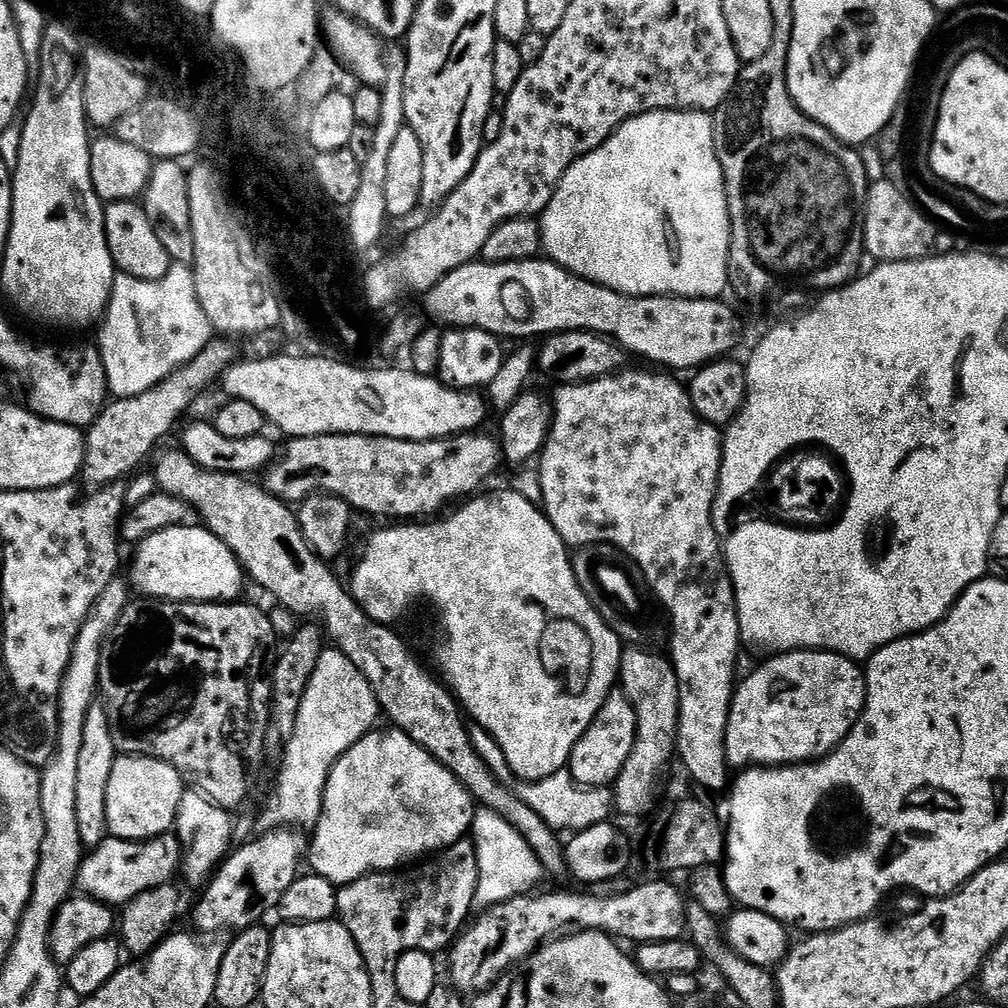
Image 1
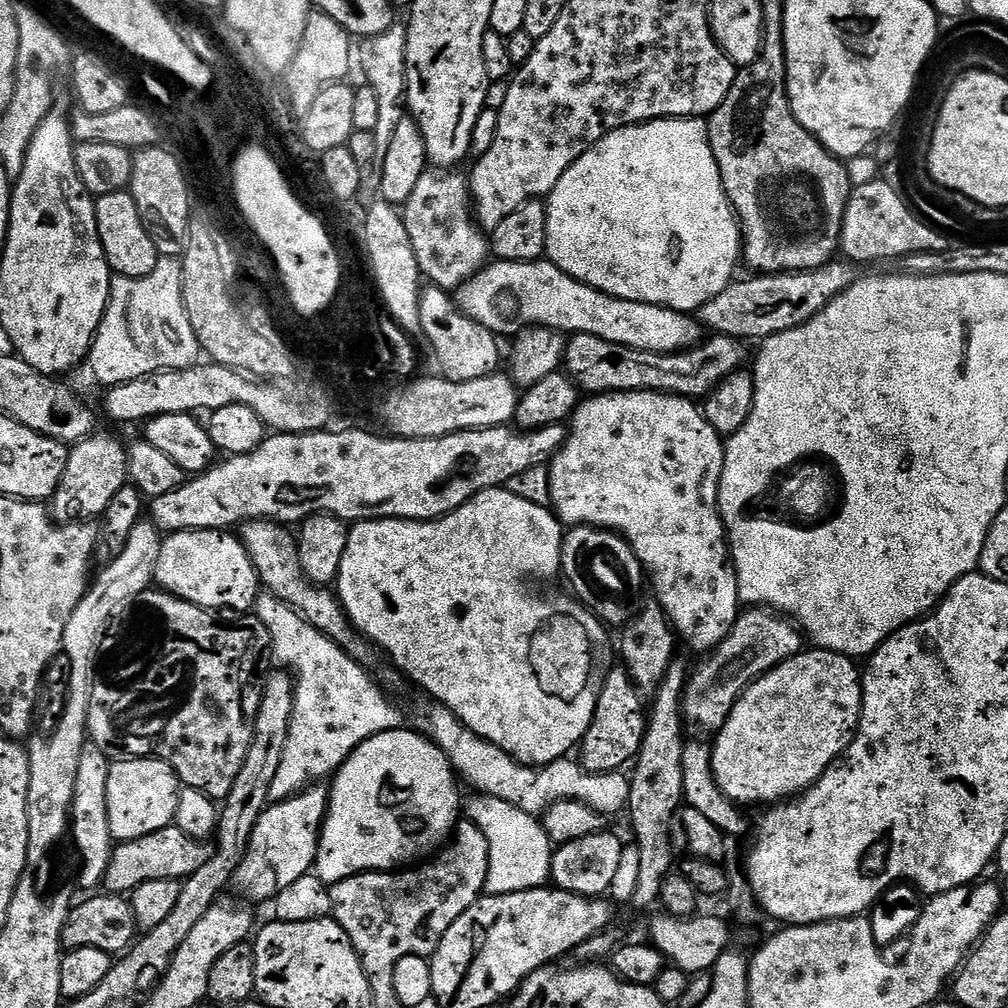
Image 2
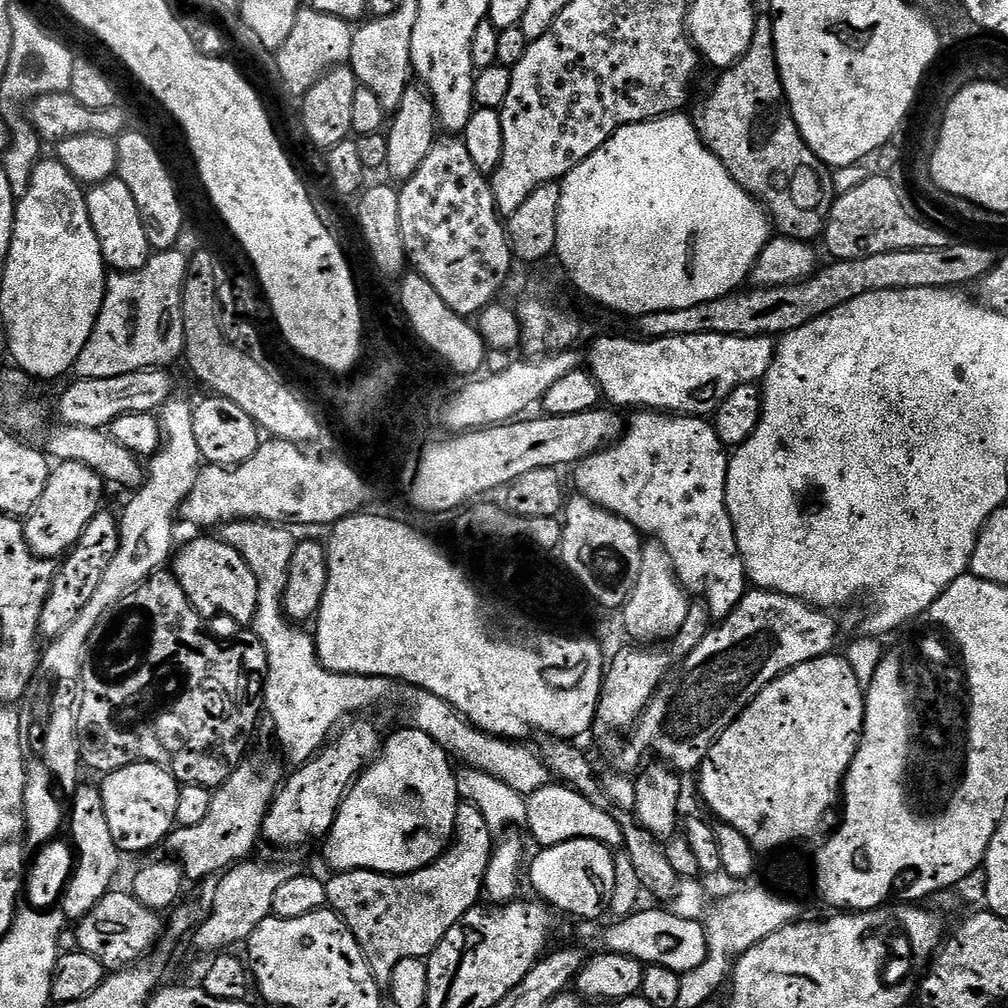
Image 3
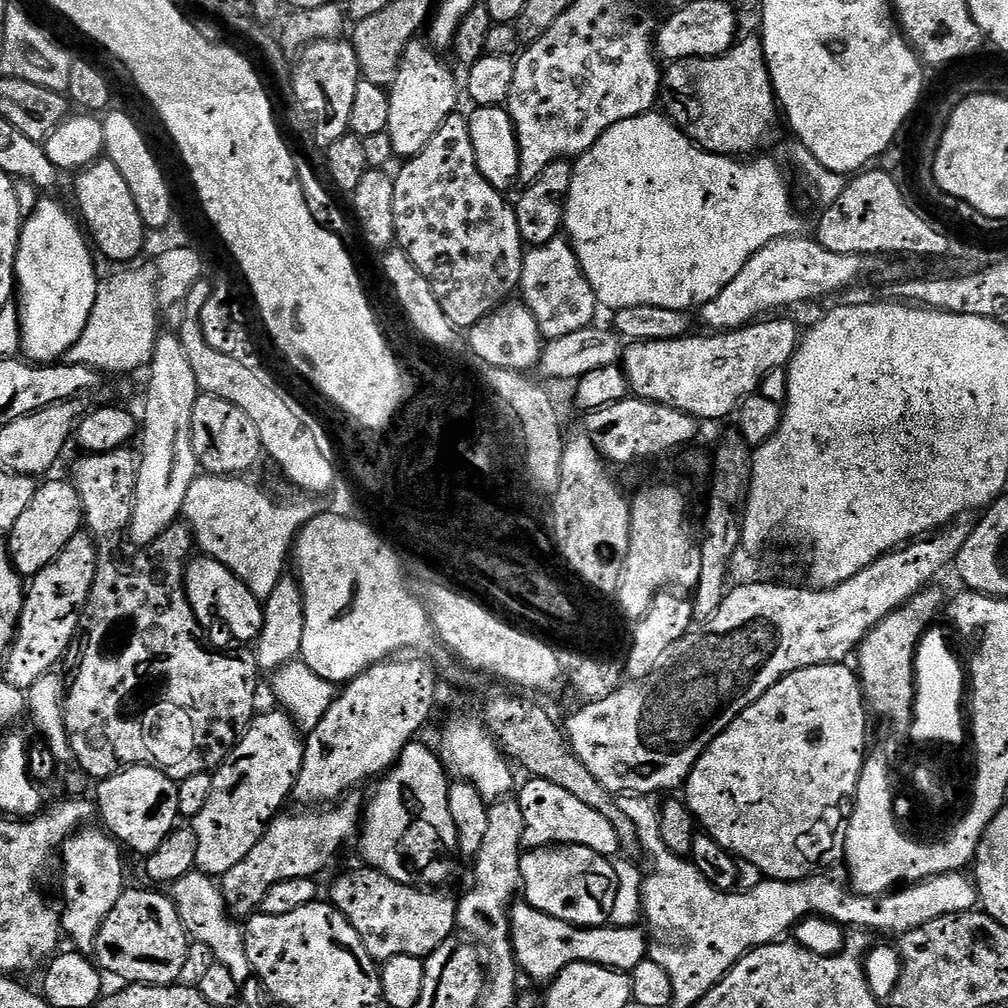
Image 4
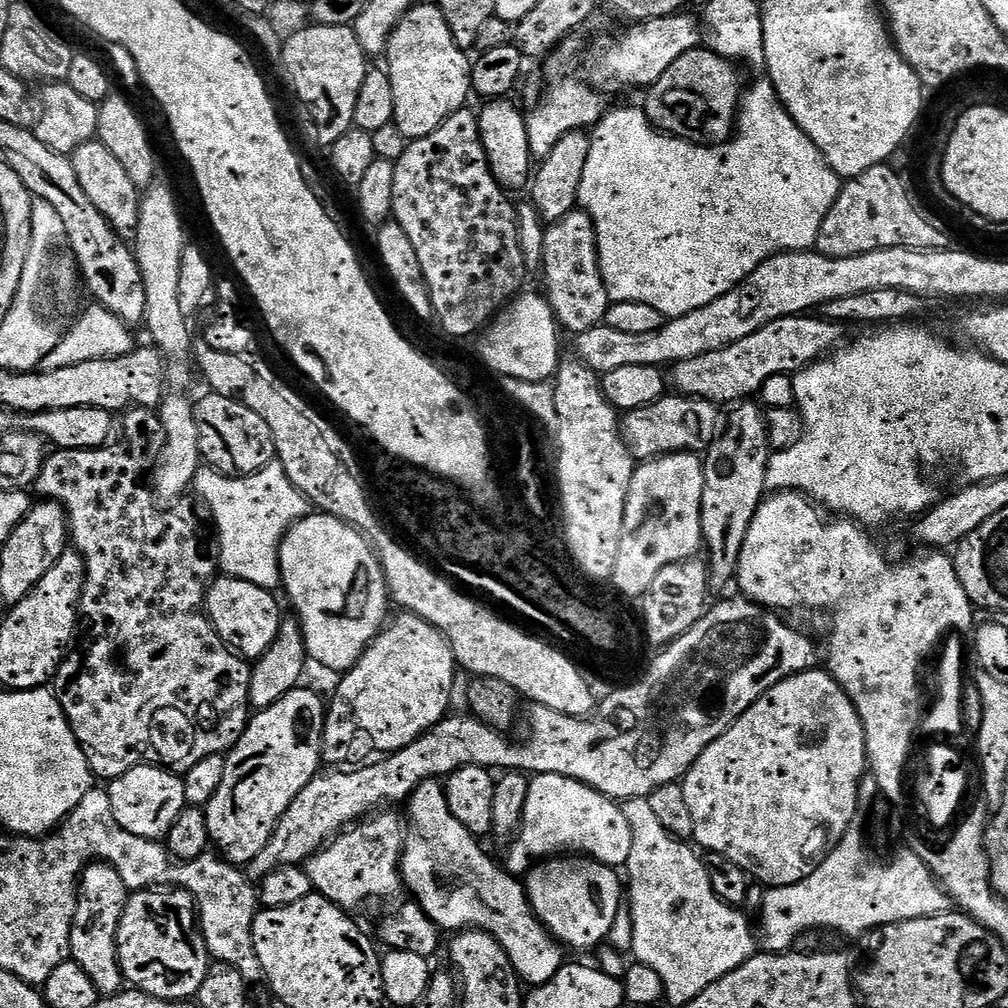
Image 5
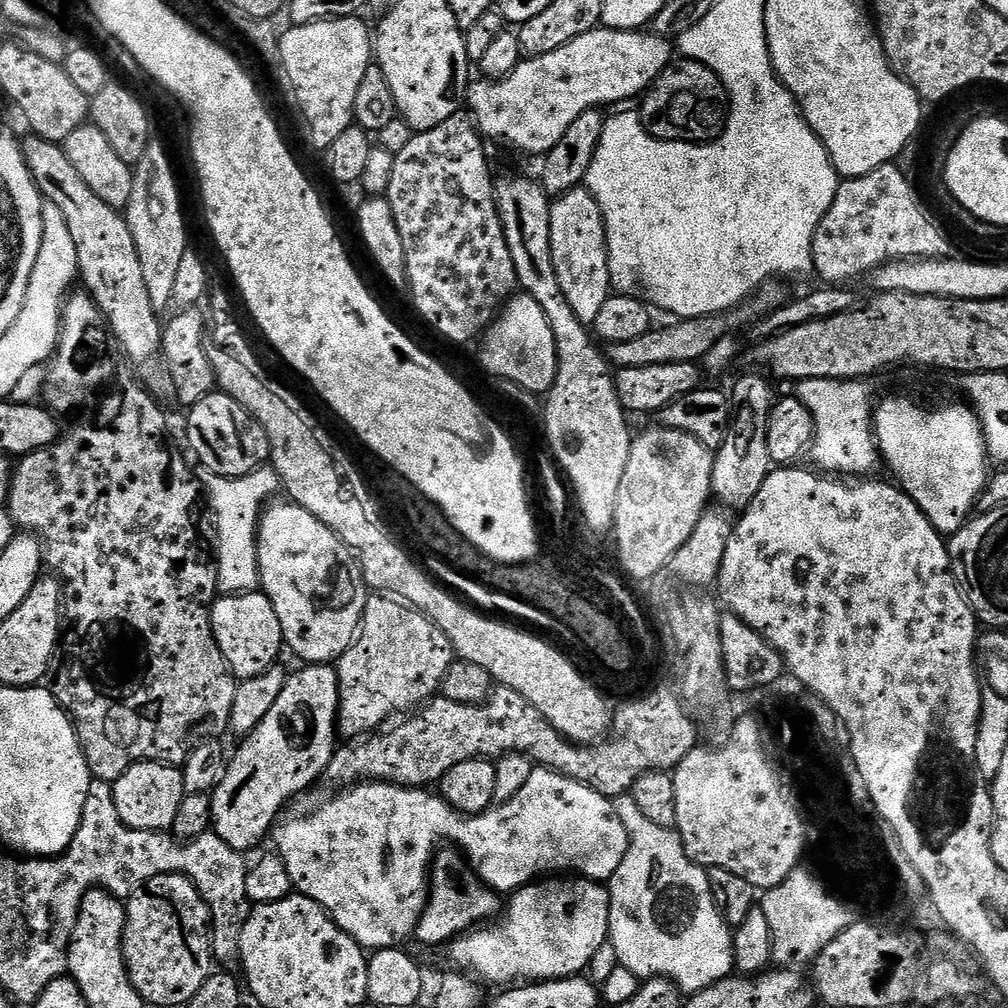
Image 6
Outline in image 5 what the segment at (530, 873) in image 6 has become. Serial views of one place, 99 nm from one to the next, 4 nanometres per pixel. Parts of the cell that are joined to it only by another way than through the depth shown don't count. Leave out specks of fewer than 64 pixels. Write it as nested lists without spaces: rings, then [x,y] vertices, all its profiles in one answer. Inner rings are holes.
[[[558,774],[533,775],[528,781],[530,794],[526,794],[524,816],[520,819],[520,827],[515,833],[512,845],[508,848],[508,869],[511,875],[520,878],[532,871],[533,867],[549,858],[561,854],[579,854],[589,860],[597,860],[599,864],[617,870],[623,869],[630,858],[630,824],[626,822],[623,807],[617,801],[603,796],[598,790],[578,782],[574,778],[566,778]],[[384,810],[351,825],[307,860],[303,870],[312,883],[315,895],[325,896],[330,903],[336,904],[340,909],[353,910],[352,908],[362,907],[367,900],[380,900],[383,896],[392,896],[396,891],[401,891],[402,877],[398,865],[402,851],[402,820],[392,812],[395,811]]]

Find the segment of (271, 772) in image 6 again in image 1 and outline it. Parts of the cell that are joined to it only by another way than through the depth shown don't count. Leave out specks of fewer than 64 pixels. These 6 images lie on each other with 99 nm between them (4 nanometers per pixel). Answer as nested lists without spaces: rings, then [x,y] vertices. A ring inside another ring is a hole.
[[[109,835],[80,860],[74,884],[93,900],[109,906],[123,906],[138,898],[138,894],[154,890],[154,886],[173,883],[181,868],[182,845],[175,835],[156,836],[153,840],[120,840]]]

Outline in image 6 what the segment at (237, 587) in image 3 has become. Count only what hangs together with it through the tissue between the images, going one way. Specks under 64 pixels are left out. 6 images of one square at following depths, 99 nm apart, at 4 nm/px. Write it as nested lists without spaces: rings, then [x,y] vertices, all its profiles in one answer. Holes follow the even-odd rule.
[[[263,591],[224,594],[213,600],[210,607],[218,650],[222,650],[222,658],[226,658],[237,681],[258,678],[258,674],[277,667],[276,659],[286,648],[282,622],[278,622],[278,614],[274,614],[274,606]]]

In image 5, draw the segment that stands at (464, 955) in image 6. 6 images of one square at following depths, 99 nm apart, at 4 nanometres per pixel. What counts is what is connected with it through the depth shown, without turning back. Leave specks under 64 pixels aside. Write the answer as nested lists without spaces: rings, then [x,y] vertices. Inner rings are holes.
[[[572,854],[567,858],[549,858],[535,865],[527,873],[523,885],[532,911],[553,940],[568,950],[599,949],[611,934],[616,915],[622,912],[622,880],[616,876],[619,876],[617,869],[589,860],[587,856]]]

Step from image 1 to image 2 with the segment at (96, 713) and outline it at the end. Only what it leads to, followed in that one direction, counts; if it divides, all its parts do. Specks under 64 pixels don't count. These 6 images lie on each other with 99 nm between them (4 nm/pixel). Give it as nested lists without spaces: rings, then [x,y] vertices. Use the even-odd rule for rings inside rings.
[[[85,743],[82,758],[78,758],[78,778],[74,781],[74,798],[70,817],[70,840],[80,851],[84,869],[80,872],[80,884],[88,890],[96,890],[103,885],[108,872],[114,841],[110,830],[110,810],[106,810],[106,778],[110,778],[112,764],[97,744]]]

